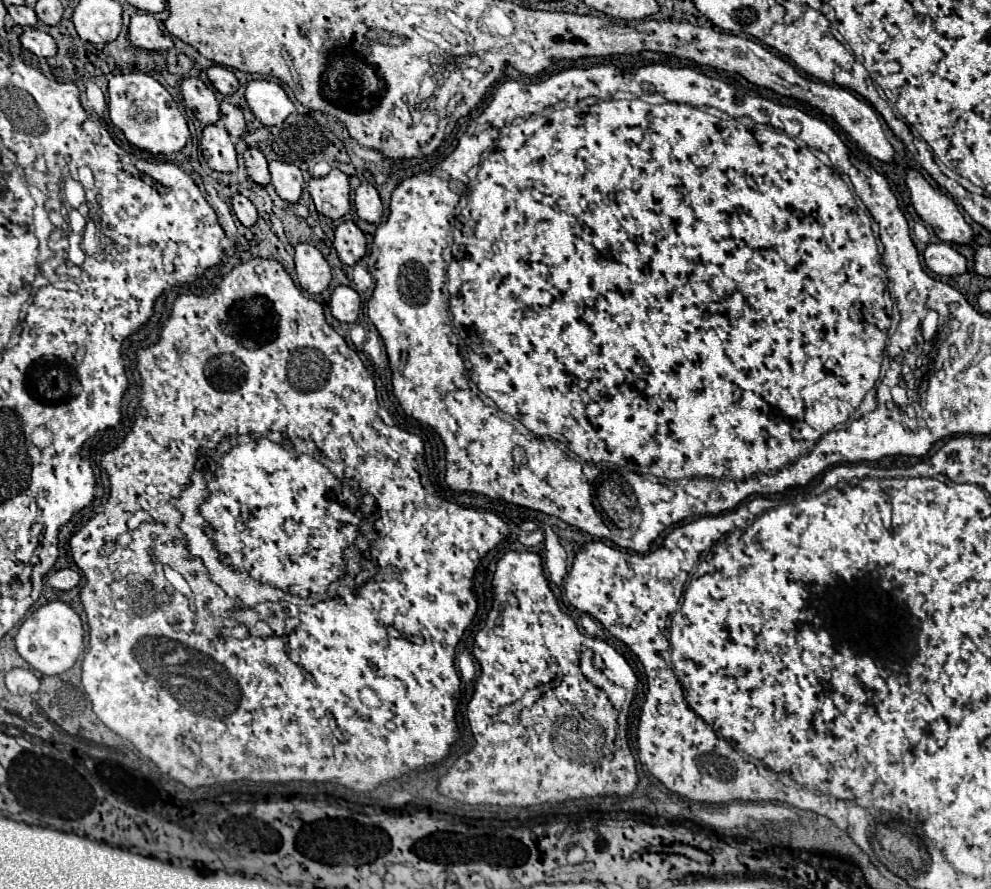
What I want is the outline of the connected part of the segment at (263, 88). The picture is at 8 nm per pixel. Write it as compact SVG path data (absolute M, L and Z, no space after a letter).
M273 80L249 82L245 90L245 100L253 116L263 126L279 126L291 112L295 112L295 106L285 90Z

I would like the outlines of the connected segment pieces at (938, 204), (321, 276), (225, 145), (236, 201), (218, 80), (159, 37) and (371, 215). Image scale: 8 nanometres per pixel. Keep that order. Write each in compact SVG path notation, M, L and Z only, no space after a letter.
M907 170L907 186L917 214L933 228L939 240L949 244L973 242L971 226L949 196L935 190L917 170Z
M311 244L295 246L295 276L299 286L309 294L321 294L331 284L329 264Z
M211 124L203 128L201 138L203 158L215 172L235 172L237 170L237 156L235 146L221 124Z
M241 194L233 196L233 198L231 198L231 208L233 208L235 216L239 218L239 222L241 222L243 226L251 228L251 226L257 222L257 210L255 210L255 206L251 204L249 198L245 198L245 196L241 196Z
M213 64L213 66L207 70L207 76L209 76L211 84L215 86L215 90L221 92L223 96L235 94L237 88L239 88L239 80L237 80L235 74L233 74L229 68L225 68L225 66Z
M135 14L129 24L129 42L143 50L169 50L173 40L165 34L151 14Z
M361 184L357 190L355 190L355 210L357 210L357 216L365 222L371 222L371 224L379 224L381 222L381 216L383 216L383 204L381 204L381 198L375 190L375 186L371 184Z

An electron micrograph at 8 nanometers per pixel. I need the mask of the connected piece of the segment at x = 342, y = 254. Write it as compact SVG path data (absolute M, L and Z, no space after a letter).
M343 222L343 224L337 226L333 246L335 246L335 250L337 250L339 260L341 260L345 266L357 264L357 262L365 256L365 252L367 252L365 236L363 236L363 232L355 226L355 222Z

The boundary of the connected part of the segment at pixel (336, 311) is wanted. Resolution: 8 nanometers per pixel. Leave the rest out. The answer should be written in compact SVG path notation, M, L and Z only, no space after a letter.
M337 286L333 290L333 294L331 294L329 306L331 306L331 314L339 322L353 324L357 320L359 310L361 310L361 300L359 300L359 294L353 288L349 288L349 286Z

